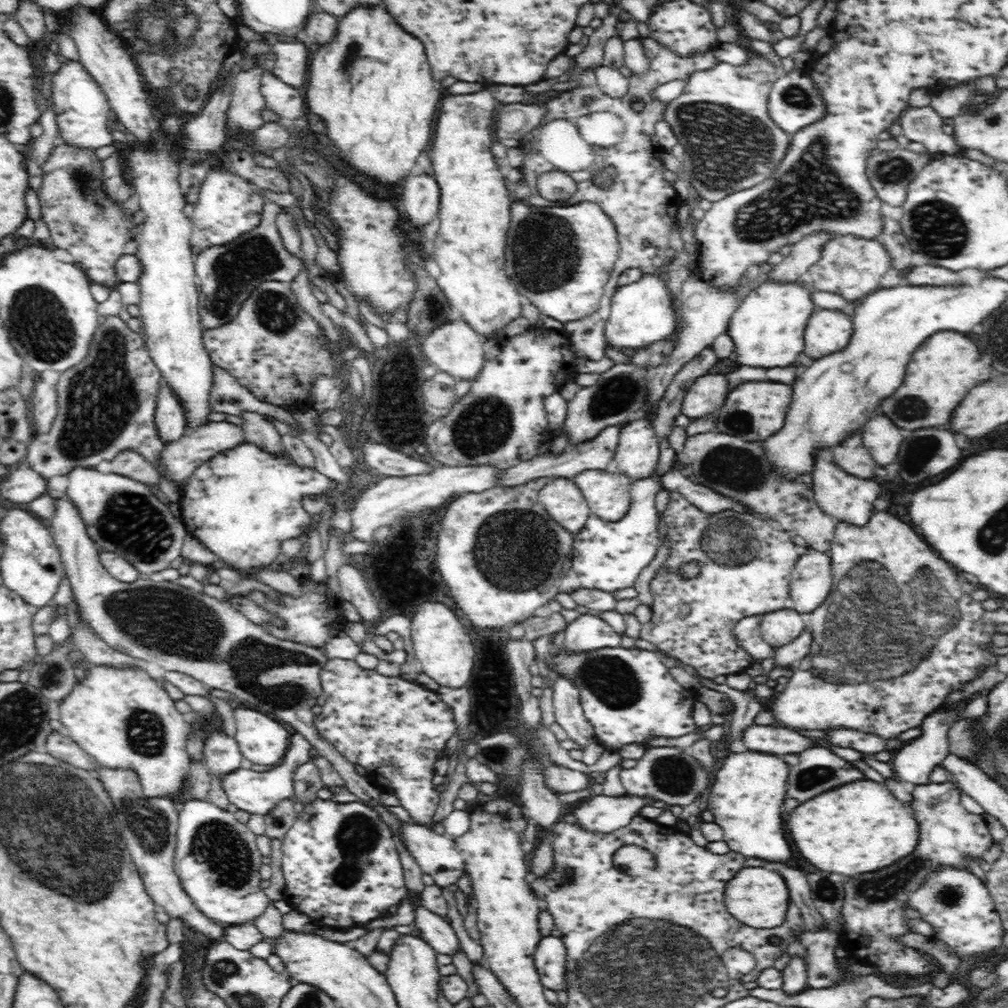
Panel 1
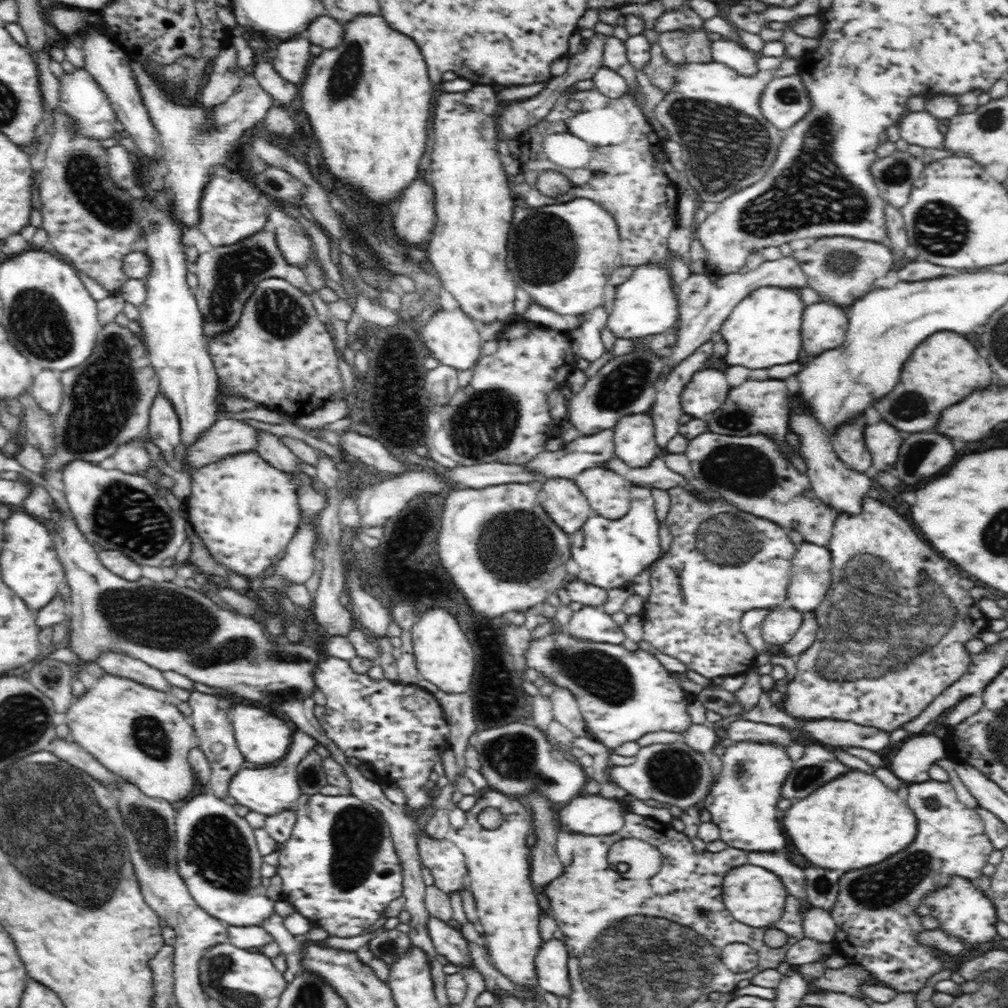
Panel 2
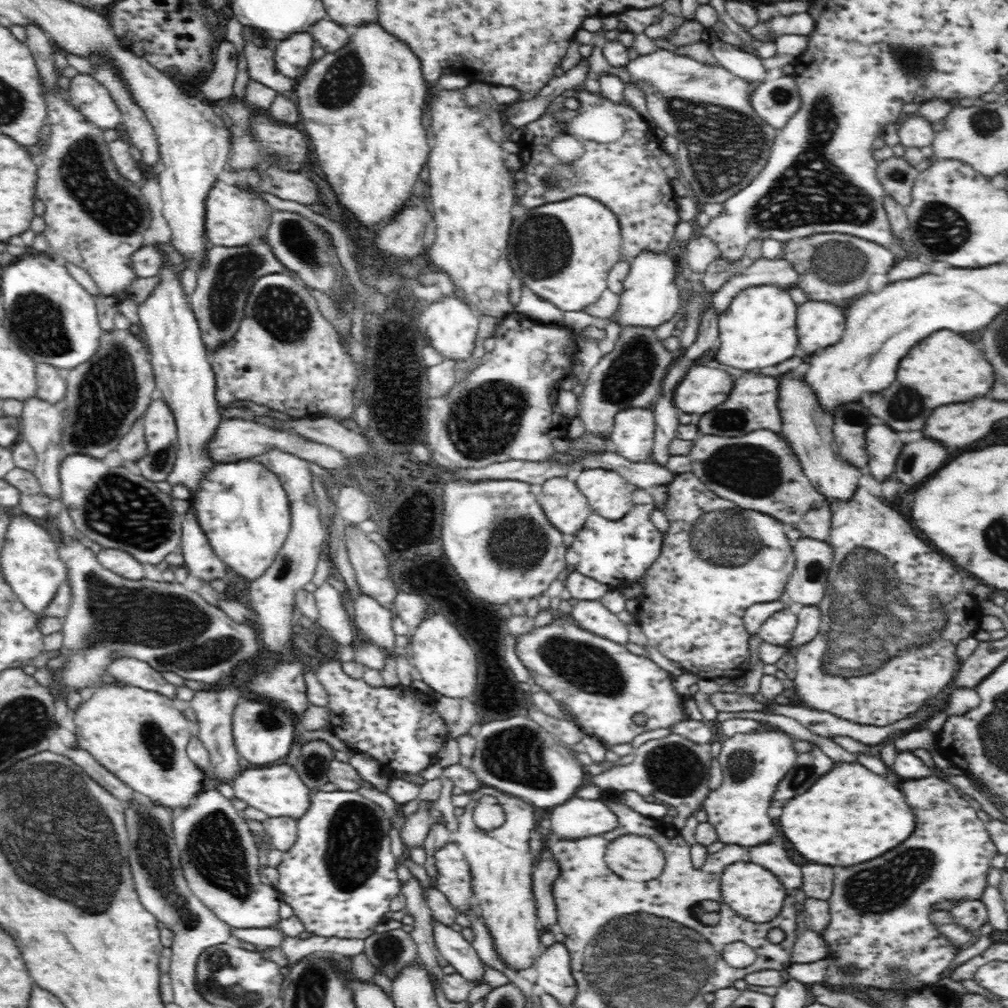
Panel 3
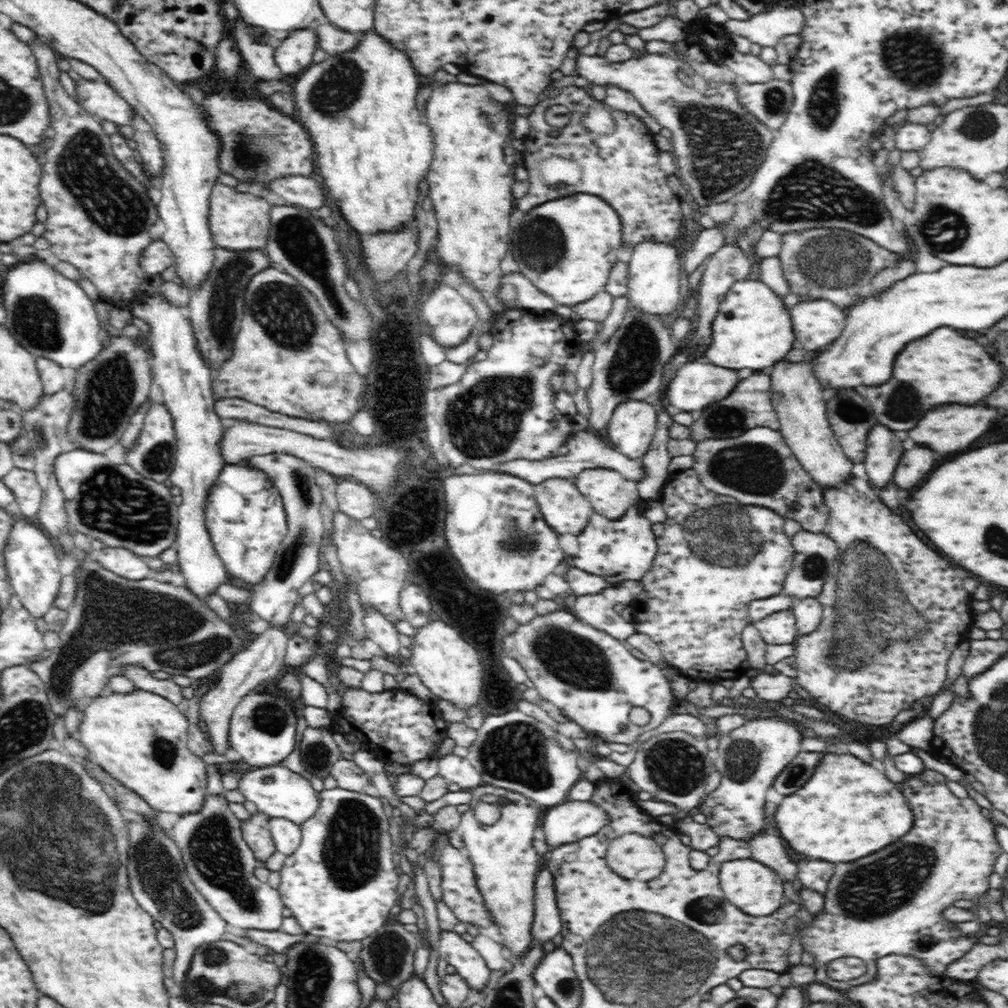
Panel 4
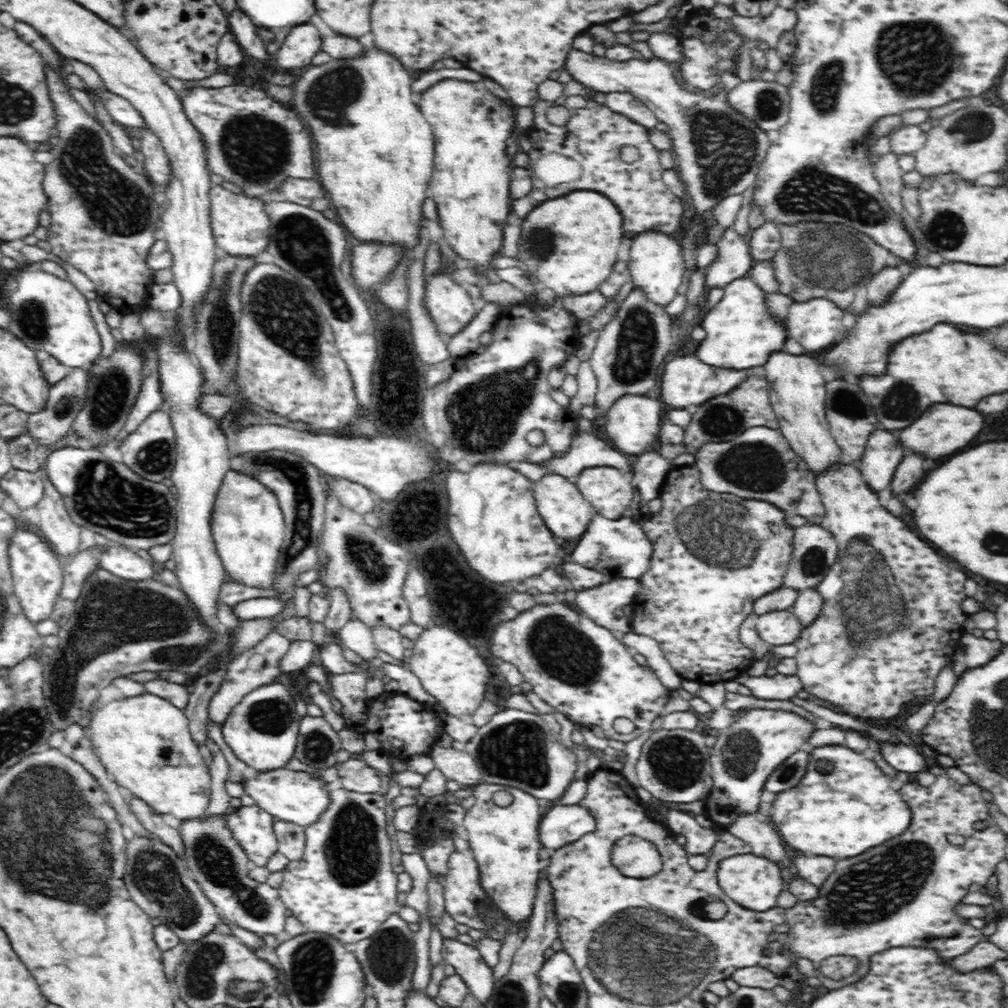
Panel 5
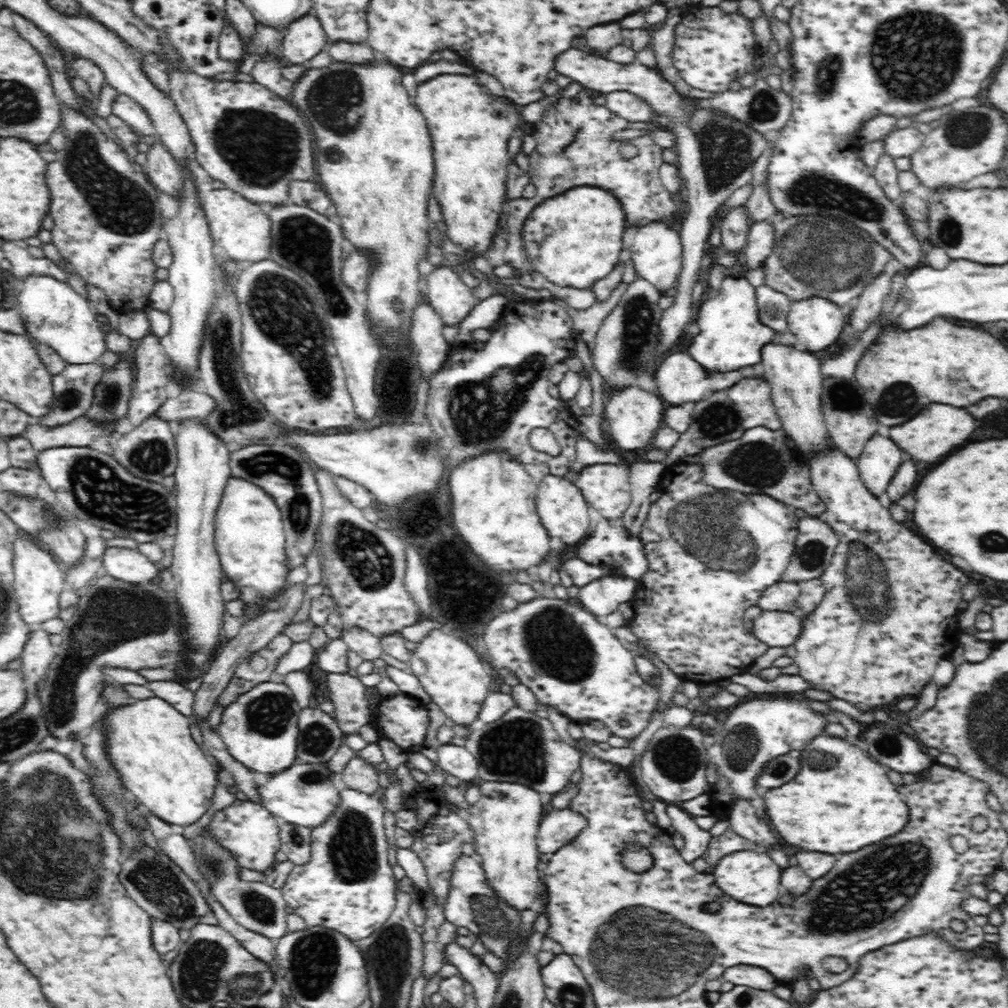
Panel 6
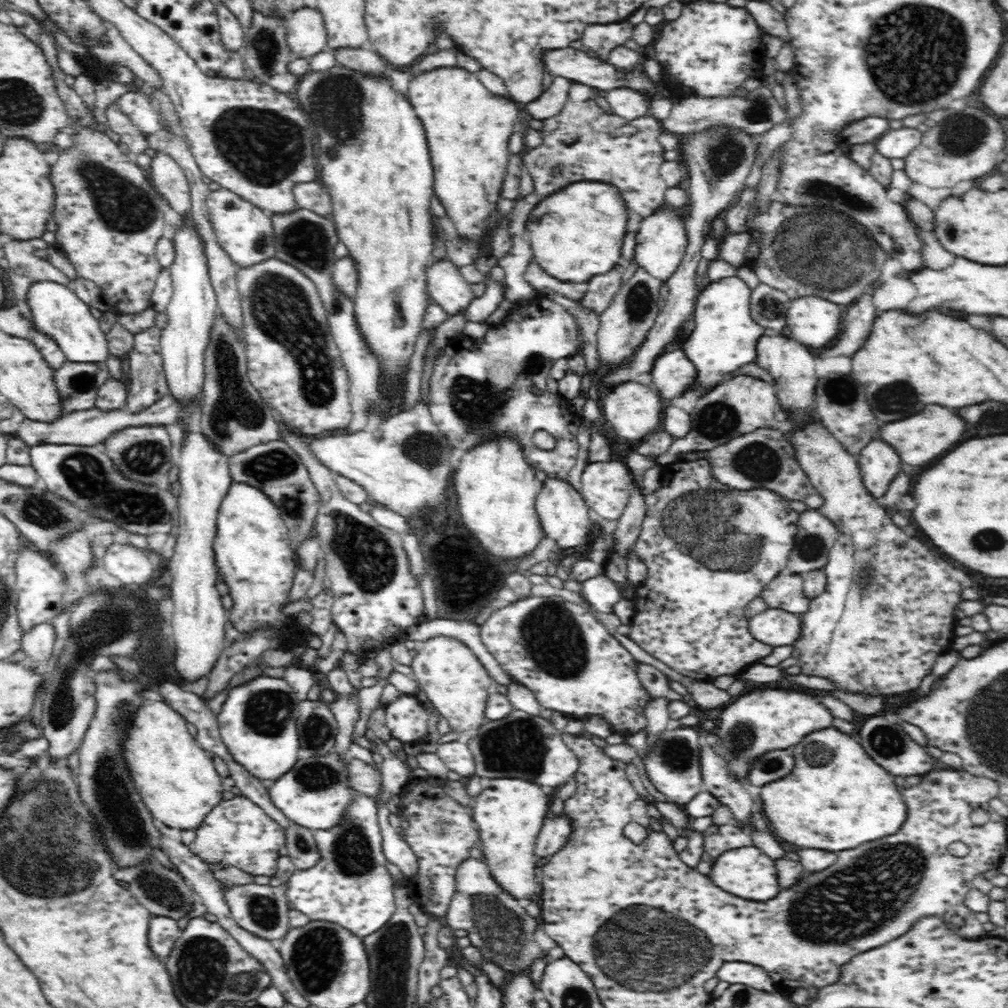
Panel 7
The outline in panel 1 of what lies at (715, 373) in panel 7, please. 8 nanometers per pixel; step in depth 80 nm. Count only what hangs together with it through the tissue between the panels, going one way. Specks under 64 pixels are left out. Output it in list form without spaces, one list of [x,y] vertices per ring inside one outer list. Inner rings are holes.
[[[774,280],[760,282],[752,289],[726,326],[726,333],[734,344],[736,362],[754,368],[796,364],[798,355],[804,350],[806,322],[816,308],[810,297],[812,290],[809,283],[774,283]]]

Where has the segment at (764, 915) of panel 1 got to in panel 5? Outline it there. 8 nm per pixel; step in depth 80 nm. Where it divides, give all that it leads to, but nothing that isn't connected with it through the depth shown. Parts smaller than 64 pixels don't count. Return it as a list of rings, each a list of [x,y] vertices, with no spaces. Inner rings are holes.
[[[737,854],[719,862],[717,881],[720,888],[739,906],[750,911],[764,912],[777,906],[776,898],[784,890],[784,880],[780,876],[780,868],[772,859],[748,854]]]

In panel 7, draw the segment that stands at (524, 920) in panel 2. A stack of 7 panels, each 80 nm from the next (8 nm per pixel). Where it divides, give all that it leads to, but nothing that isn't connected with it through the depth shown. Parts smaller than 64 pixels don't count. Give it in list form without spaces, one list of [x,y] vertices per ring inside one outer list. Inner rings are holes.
[[[488,778],[483,780],[482,792],[477,796],[472,809],[476,826],[480,826],[479,839],[488,862],[491,876],[503,891],[514,899],[530,898],[538,892],[538,882],[534,882],[534,844],[544,821],[550,816],[552,797],[536,782],[525,778]]]

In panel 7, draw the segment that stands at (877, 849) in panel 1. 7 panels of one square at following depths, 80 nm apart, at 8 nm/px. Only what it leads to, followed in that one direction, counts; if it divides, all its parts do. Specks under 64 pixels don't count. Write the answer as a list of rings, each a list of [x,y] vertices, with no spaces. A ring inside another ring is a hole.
[[[833,726],[810,732],[798,744],[791,747],[794,755],[794,768],[790,774],[772,780],[762,787],[759,796],[762,813],[767,824],[772,824],[780,838],[786,842],[794,842],[800,848],[820,848],[830,852],[840,852],[848,848],[856,848],[864,842],[878,840],[884,836],[896,834],[907,816],[906,804],[902,802],[900,792],[894,784],[895,776],[888,774],[882,765],[876,764],[871,756],[846,734]]]

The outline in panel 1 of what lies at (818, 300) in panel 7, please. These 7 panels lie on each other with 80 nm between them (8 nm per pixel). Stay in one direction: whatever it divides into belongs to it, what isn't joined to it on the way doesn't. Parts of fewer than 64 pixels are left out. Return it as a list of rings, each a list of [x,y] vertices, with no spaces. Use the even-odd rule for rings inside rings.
[[[814,308],[803,335],[804,352],[813,359],[842,351],[852,336],[852,320],[839,310]]]

